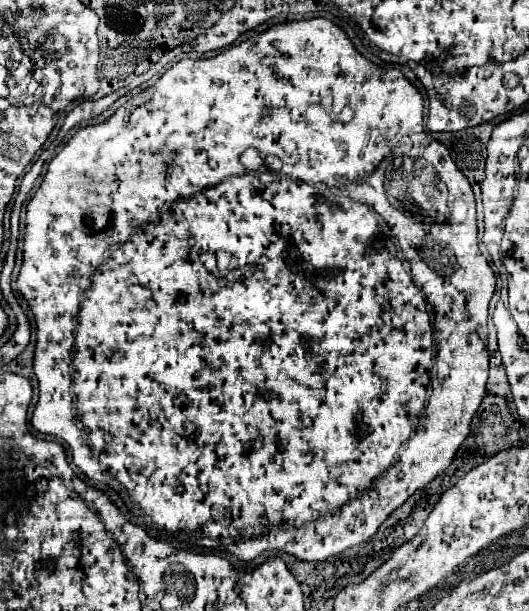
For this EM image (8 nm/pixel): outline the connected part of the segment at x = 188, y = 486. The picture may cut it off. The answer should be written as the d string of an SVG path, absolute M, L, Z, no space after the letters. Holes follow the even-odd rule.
M316 17L274 25L210 59L182 59L154 85L138 91L134 99L118 107L104 123L78 129L64 149L50 161L48 173L26 209L24 255L16 285L36 321L34 375L40 385L40 395L32 413L32 427L40 433L64 439L72 453L72 463L90 481L106 483L122 499L128 497L134 505L132 511L146 515L154 529L184 533L188 539L208 539L200 541L200 547L224 549L240 557L242 563L254 561L264 551L284 551L300 561L320 563L354 545L370 541L372 533L378 531L394 509L450 467L458 447L470 433L470 421L486 395L488 379L486 323L496 277L478 251L472 185L452 161L446 145L424 133L422 103L420 91L402 75L402 71L370 63L354 49L342 27ZM248 147L256 147L262 157L280 157L284 173L246 173L240 157ZM402 155L424 157L436 167L436 171L440 171L442 181L460 181L460 189L454 189L460 191L460 195L452 201L426 201L426 205L436 205L434 213L420 209L420 215L418 209L414 209L416 201L410 205L408 201L388 201L384 195L386 165ZM392 235L398 237L398 247L412 267L412 277L402 265ZM422 293L434 311L434 339L430 313L424 307ZM434 343L436 379L431 382Z

